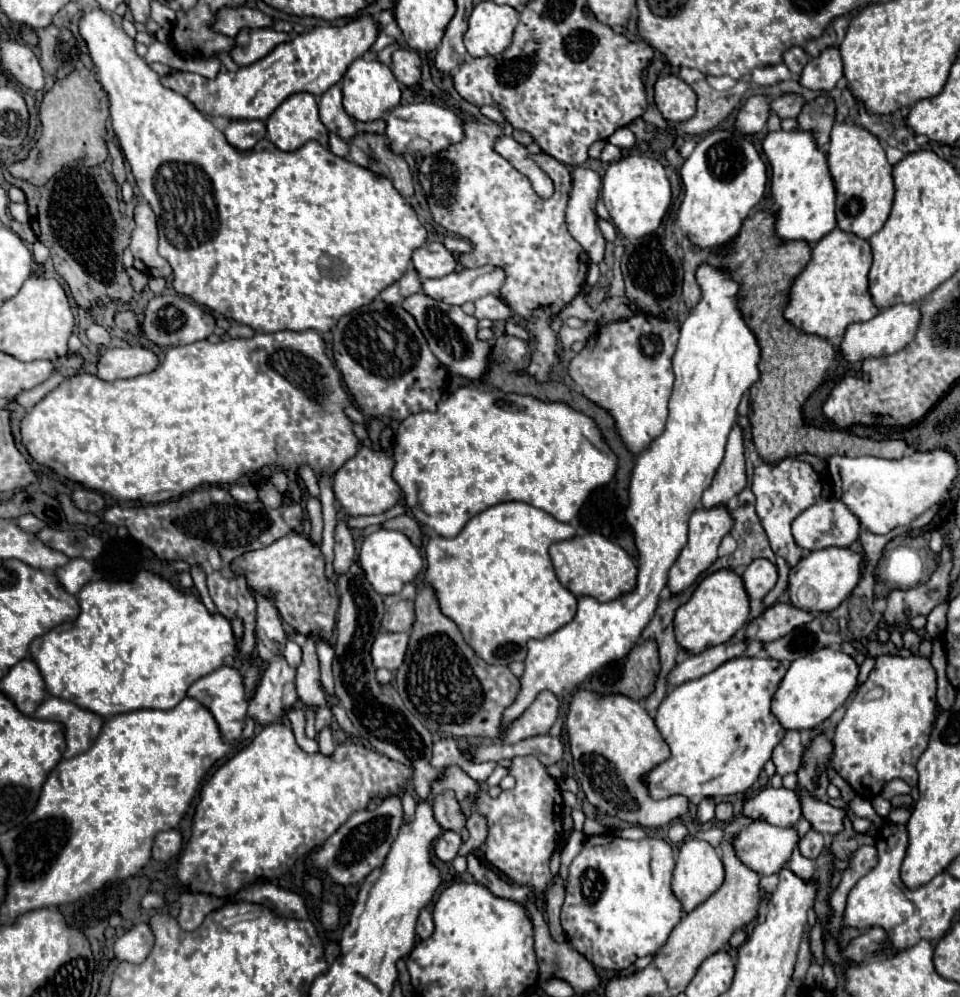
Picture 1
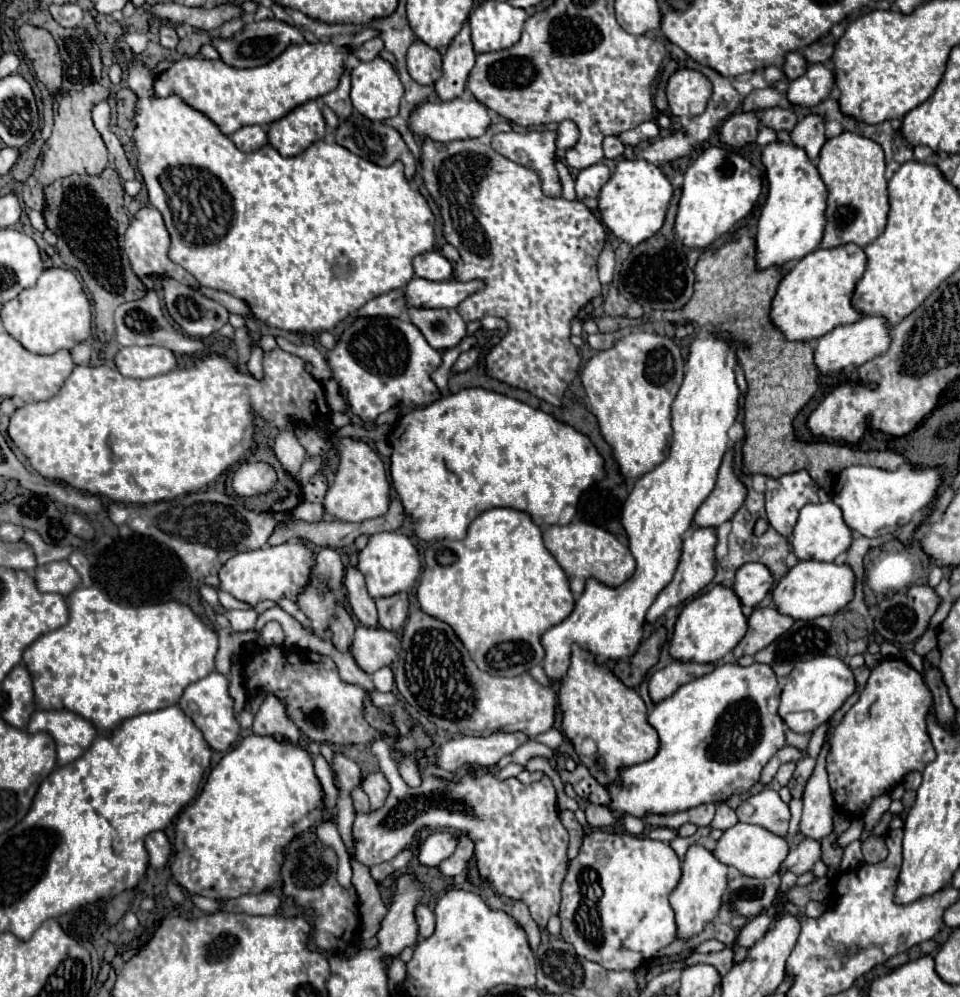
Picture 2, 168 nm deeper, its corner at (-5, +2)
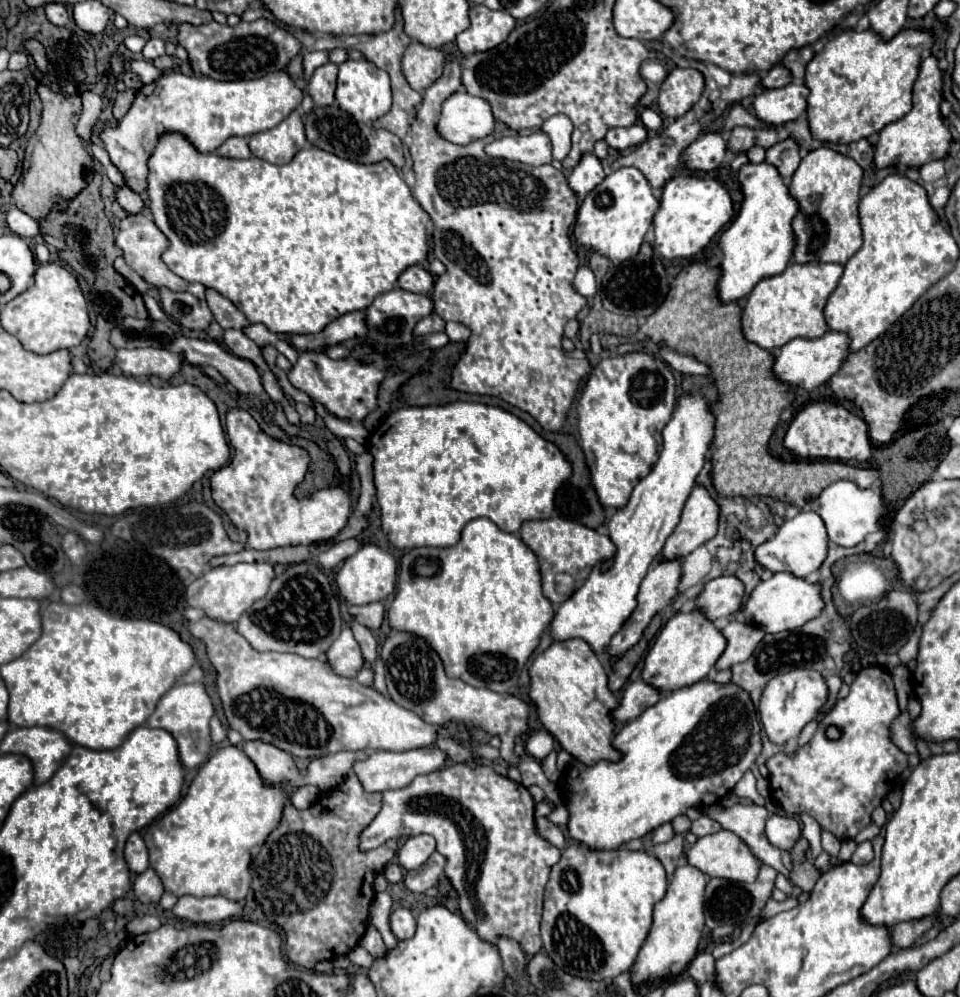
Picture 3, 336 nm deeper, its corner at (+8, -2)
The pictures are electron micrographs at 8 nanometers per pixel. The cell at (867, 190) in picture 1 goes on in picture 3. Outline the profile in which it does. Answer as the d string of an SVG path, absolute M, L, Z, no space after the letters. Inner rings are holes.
M829 147L811 151L793 173L789 193L799 203L799 211L793 217L793 261L795 263L839 263L845 265L861 247L863 235L857 215L859 189L861 189L861 167Z

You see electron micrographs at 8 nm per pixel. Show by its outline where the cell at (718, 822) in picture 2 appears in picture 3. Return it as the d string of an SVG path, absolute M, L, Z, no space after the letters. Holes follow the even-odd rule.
M701 815L699 819L695 819L691 823L691 833L695 833L697 837L705 837L705 835L717 833L719 829L721 829L721 825L717 821L713 821L711 817L707 817L707 815Z

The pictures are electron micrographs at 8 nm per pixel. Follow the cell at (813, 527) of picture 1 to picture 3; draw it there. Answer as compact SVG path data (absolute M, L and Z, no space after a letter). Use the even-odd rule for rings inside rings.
M801 511L793 519L785 521L771 539L767 539L763 545L755 549L755 561L771 573L787 571L795 577L805 579L809 573L817 571L823 559L827 557L827 541L829 539L821 517L815 511Z

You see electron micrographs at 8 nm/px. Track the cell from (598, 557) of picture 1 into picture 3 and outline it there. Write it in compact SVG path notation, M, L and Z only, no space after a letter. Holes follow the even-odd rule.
M561 517L523 521L523 525L519 529L519 537L535 553L535 557L539 561L541 583L545 583L543 595L551 603L563 603L567 599L565 595L557 593L557 583L555 583L557 573L569 573L575 579L575 587L581 587L585 577L591 573L591 569L597 561L597 559L591 559L591 557L605 559L605 557L613 557L613 553L615 553L615 545L611 543L611 539L607 535L601 535L595 529L589 529L581 523L567 521L567 519L561 519Z

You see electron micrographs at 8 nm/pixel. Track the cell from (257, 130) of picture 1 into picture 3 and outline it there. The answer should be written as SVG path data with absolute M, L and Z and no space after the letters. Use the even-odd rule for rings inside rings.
M231 137L231 139L227 139L217 149L217 155L227 157L227 159L249 159L251 157L251 151L249 151L247 139L243 139L243 137Z

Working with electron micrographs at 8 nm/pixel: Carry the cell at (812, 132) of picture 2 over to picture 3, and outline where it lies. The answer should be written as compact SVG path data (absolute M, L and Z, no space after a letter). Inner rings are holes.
M785 139L773 147L767 149L765 153L765 161L773 167L777 167L777 171L781 173L783 181L789 185L791 181L791 175L795 173L797 165L799 165L799 147L793 139Z

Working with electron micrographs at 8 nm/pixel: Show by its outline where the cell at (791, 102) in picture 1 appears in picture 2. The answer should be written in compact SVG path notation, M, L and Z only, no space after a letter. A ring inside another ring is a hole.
M772 107L772 109L764 109L760 113L760 121L762 125L768 125L768 127L774 127L776 131L780 129L786 129L786 131L792 131L798 117L792 109L782 109L782 107Z

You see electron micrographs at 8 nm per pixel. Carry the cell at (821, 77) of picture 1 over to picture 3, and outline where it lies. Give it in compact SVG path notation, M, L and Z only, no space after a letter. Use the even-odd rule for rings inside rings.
M789 83L781 89L765 89L753 101L753 111L759 121L765 125L785 125L795 121L807 107L809 89L805 85Z

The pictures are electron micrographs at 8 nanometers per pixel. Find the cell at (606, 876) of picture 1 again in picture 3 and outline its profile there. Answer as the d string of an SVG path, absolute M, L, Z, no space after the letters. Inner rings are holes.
M571 843L561 851L559 863L551 867L551 877L545 885L545 905L541 917L541 937L543 949L553 959L553 963L569 975L601 981L613 979L631 969L639 947L643 945L651 929L651 913L657 901L665 897L667 877L665 869L657 857L645 851L589 851L579 843Z

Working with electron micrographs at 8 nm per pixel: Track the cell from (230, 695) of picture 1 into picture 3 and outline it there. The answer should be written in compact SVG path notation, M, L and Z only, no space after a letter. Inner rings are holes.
M201 683L191 685L173 685L157 703L153 715L147 719L147 727L165 729L177 741L179 761L185 769L199 767L207 761L211 751L211 737L209 737L209 719L213 717L213 705L205 687Z

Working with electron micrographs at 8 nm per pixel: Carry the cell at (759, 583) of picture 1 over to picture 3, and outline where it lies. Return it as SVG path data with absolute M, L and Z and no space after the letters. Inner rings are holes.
M723 575L703 585L703 591L695 601L695 609L699 609L709 621L727 617L741 607L743 593L745 589L741 581L737 581L737 577Z

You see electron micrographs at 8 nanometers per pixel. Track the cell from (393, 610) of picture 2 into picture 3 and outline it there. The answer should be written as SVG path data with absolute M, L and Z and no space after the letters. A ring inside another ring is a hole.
M369 603L369 605L361 605L361 607L349 607L349 615L357 623L369 627L371 631L377 631L383 623L385 607L383 607L383 603Z

